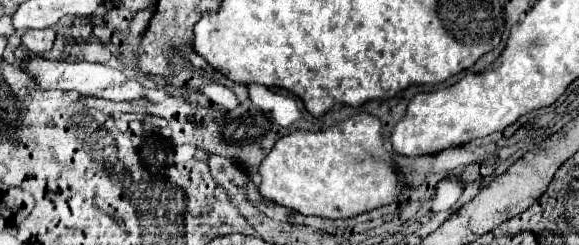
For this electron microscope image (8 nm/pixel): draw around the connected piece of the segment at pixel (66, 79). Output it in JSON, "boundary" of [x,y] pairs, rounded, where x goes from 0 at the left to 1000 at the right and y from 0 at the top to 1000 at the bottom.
{"boundary":[[[54,237],[43,253],[40,286],[57,318],[57,335],[64,343],[67,367],[130,367],[140,392],[164,392],[164,400],[181,400],[181,408],[195,408],[195,416],[247,400],[247,351],[240,335],[226,327],[209,286],[199,286],[199,278],[178,269],[178,261]]]}

